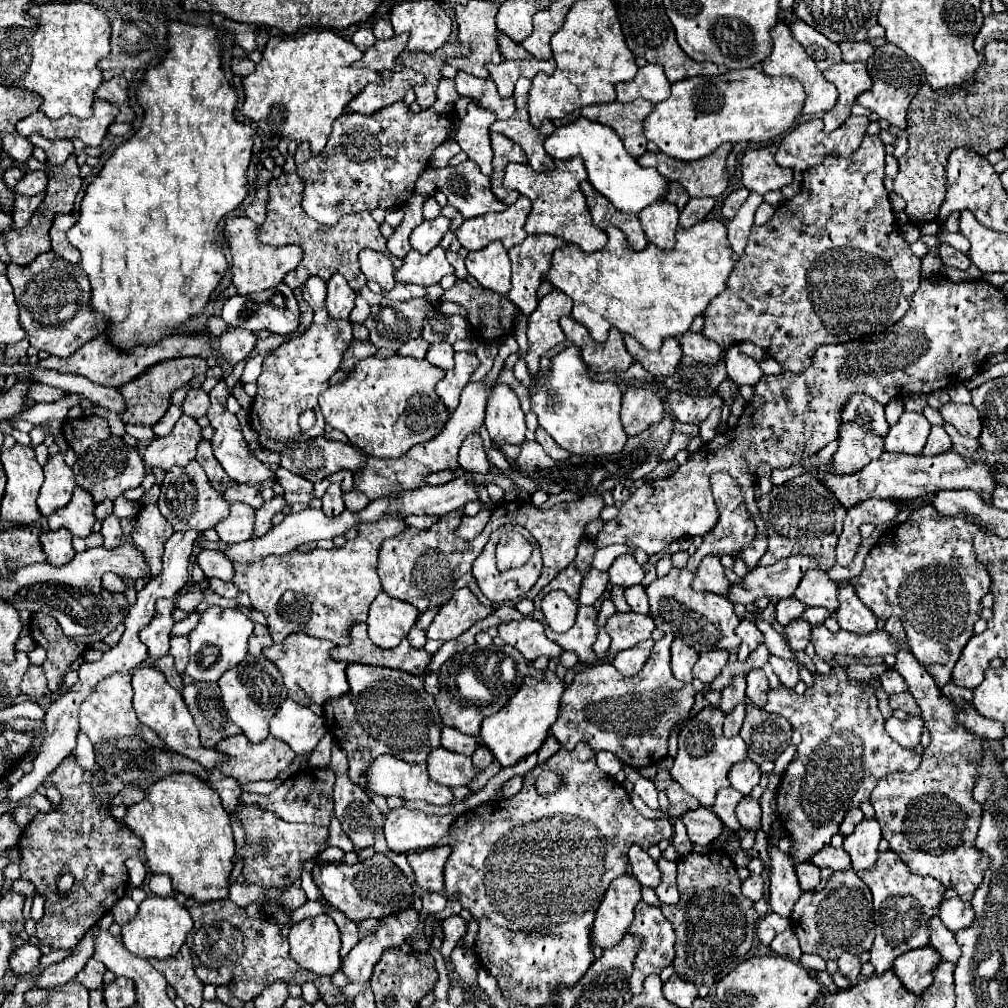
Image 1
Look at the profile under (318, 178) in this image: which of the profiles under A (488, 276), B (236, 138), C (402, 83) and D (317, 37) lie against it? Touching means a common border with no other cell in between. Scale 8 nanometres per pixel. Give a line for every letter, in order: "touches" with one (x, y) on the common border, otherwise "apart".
A: apart
B: apart
C: touches (374, 112)
D: touches (327, 138)

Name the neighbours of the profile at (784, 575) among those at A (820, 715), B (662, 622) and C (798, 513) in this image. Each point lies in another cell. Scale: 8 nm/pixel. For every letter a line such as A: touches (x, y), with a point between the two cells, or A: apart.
A: apart
B: touches (729, 599)
C: touches (793, 555)

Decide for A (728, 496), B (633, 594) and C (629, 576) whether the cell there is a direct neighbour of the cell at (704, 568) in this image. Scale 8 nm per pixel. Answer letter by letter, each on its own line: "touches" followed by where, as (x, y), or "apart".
A: touches (703, 558)
B: apart
C: apart

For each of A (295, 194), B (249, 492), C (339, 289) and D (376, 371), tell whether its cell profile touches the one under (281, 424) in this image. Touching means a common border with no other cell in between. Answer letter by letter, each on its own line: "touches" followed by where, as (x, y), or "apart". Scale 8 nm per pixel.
A: touches (312, 276)
B: apart
C: touches (329, 313)
D: touches (319, 405)

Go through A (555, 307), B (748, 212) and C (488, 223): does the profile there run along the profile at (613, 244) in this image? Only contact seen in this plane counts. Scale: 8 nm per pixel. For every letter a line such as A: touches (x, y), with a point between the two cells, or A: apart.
A: touches (567, 296)
B: touches (727, 237)
C: apart

